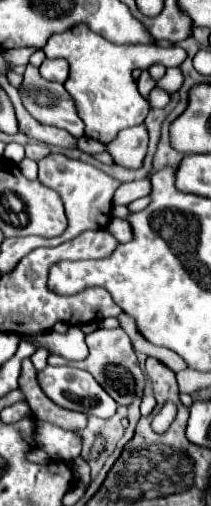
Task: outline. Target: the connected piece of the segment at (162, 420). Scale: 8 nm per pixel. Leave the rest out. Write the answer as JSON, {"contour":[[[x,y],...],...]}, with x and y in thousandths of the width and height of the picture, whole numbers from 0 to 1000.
{"contour":[[[791,794],[782,802],[773,802],[773,810],[754,814],[754,818],[735,818],[735,826],[725,826],[725,850],[735,854],[773,854],[773,850],[791,850],[791,842],[801,842],[801,834],[829,826],[829,798],[820,794]]]}

